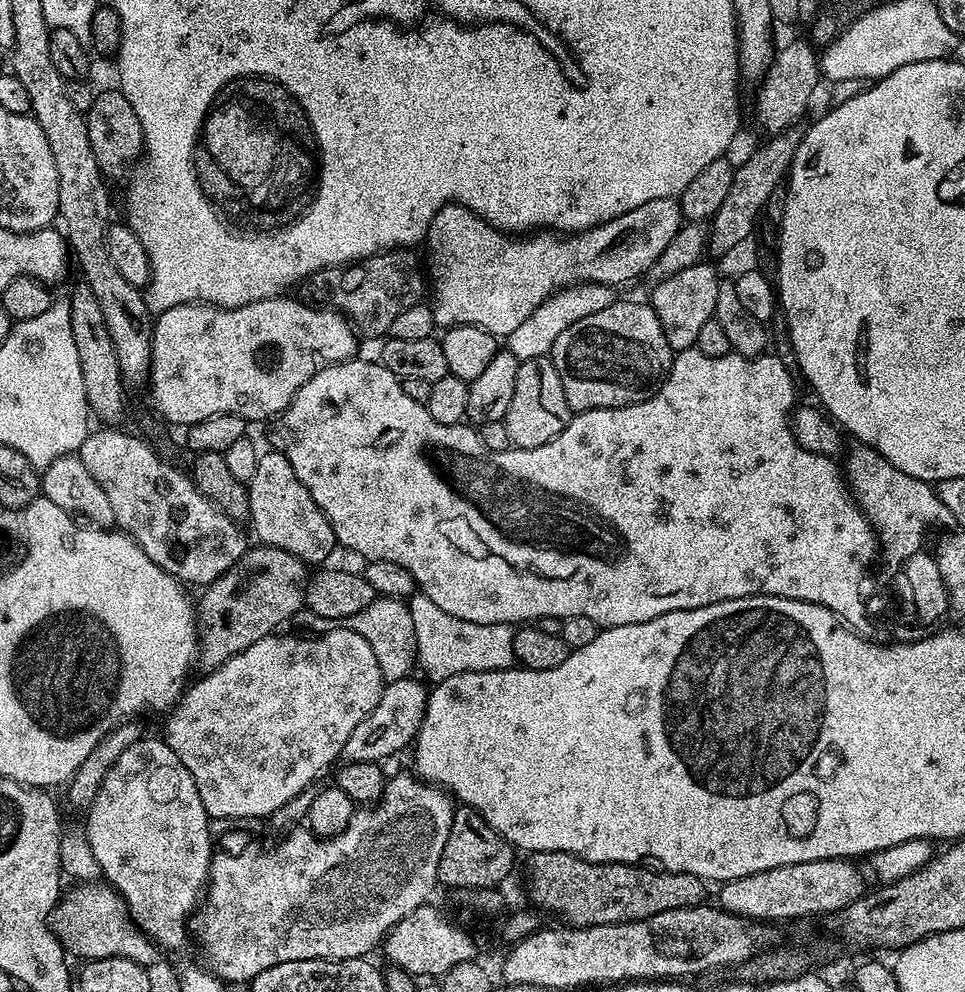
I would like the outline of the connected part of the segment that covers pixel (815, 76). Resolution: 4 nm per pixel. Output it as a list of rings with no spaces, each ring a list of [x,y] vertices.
[[[792,40],[785,48],[783,45],[772,59],[772,65],[763,78],[764,89],[760,92],[760,124],[765,128],[765,133],[785,132],[786,129],[799,125],[812,95],[816,92],[816,83],[821,83],[821,57],[815,52],[817,49],[805,40]]]

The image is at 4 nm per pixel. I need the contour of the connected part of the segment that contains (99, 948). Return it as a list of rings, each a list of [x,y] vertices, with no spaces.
[[[76,882],[72,886],[69,892],[67,889],[56,901],[50,917],[52,930],[60,939],[65,953],[73,957],[81,956],[84,962],[117,956],[152,966],[156,960],[157,945],[140,931],[139,924],[128,913],[123,898],[104,882]]]

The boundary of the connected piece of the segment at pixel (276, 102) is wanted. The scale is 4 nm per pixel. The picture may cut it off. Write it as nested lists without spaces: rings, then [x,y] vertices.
[[[240,72],[240,76],[228,76],[224,84],[219,84],[215,90],[210,90],[208,104],[202,106],[200,122],[194,122],[192,135],[192,152],[186,153],[186,158],[192,167],[194,191],[206,201],[205,212],[210,218],[215,218],[226,231],[232,232],[234,238],[248,238],[252,241],[258,238],[271,238],[274,234],[295,230],[296,225],[309,216],[314,207],[314,201],[320,195],[320,184],[326,182],[326,154],[320,145],[318,130],[312,124],[310,106],[305,106],[304,99],[296,96],[293,88],[288,88],[284,80],[276,80],[276,76],[268,76],[268,72]]]

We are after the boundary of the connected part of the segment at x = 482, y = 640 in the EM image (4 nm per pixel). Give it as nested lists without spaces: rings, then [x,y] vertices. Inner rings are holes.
[[[422,594],[413,595],[407,605],[414,621],[416,662],[419,671],[424,671],[423,675],[429,681],[442,682],[451,676],[465,674],[491,674],[516,664],[513,625],[479,624],[454,618],[454,614],[438,610],[438,605]]]

